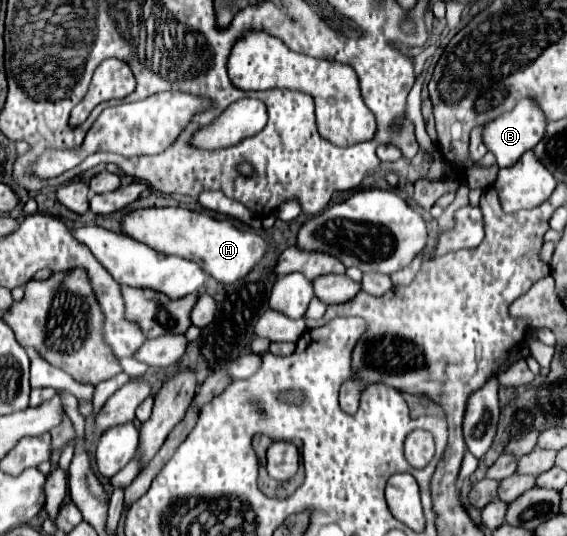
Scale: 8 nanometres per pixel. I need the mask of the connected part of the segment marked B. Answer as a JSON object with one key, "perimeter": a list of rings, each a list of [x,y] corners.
{"perimeter":[[[524,97],[522,101],[518,101],[518,105],[514,109],[506,111],[500,117],[496,117],[494,121],[490,121],[484,127],[482,139],[484,139],[484,145],[488,147],[488,151],[494,153],[498,167],[512,167],[528,149],[536,147],[544,139],[546,125],[548,125],[548,121],[546,121],[544,111],[540,109],[538,101],[532,97]]]}

